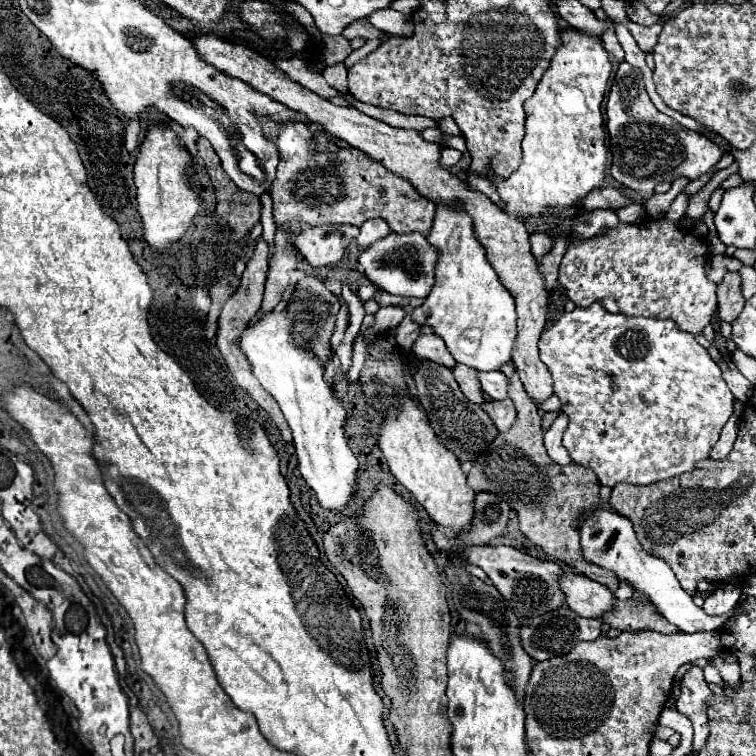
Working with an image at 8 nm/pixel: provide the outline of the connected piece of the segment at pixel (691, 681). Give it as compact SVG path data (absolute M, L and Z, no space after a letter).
M691 663L689 671L685 673L681 681L681 695L677 699L677 711L689 717L689 721L693 723L693 731L695 731L693 751L695 753L699 753L699 749L705 745L709 737L707 703L705 703L709 697L713 697L713 691L707 687L701 667Z

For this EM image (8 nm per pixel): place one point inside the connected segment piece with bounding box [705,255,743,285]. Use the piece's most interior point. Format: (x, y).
(716, 267)

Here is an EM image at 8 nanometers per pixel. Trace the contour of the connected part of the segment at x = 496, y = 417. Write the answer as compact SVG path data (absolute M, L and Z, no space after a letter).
M503 399L503 401L485 401L481 407L483 407L483 411L487 411L487 413L491 415L493 423L497 425L499 431L507 431L507 429L515 423L517 411L515 411L511 399Z

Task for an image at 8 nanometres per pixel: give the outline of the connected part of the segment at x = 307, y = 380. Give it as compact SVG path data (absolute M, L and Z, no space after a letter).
M285 305L277 313L267 313L261 321L247 325L239 339L241 351L247 355L253 375L279 403L291 431L299 457L299 471L305 483L315 491L319 505L327 511L343 511L357 491L357 457L347 447L343 435L345 407L323 379L325 369L313 351L293 345L289 337L293 321L285 315Z

